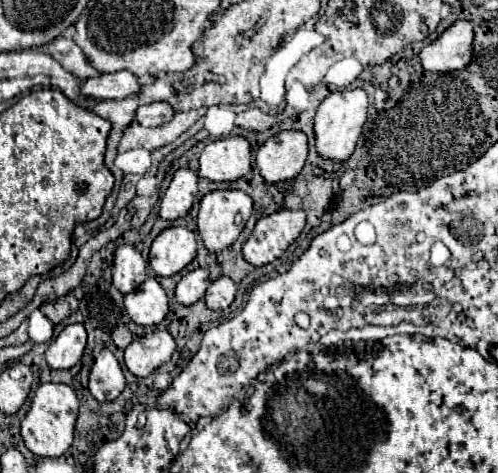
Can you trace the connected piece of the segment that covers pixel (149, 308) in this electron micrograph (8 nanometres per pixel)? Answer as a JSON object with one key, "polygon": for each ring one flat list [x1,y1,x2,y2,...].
{"polygon":[[149,277,137,291,125,295,125,309,137,325,157,325,169,311,167,295,155,277]]}

